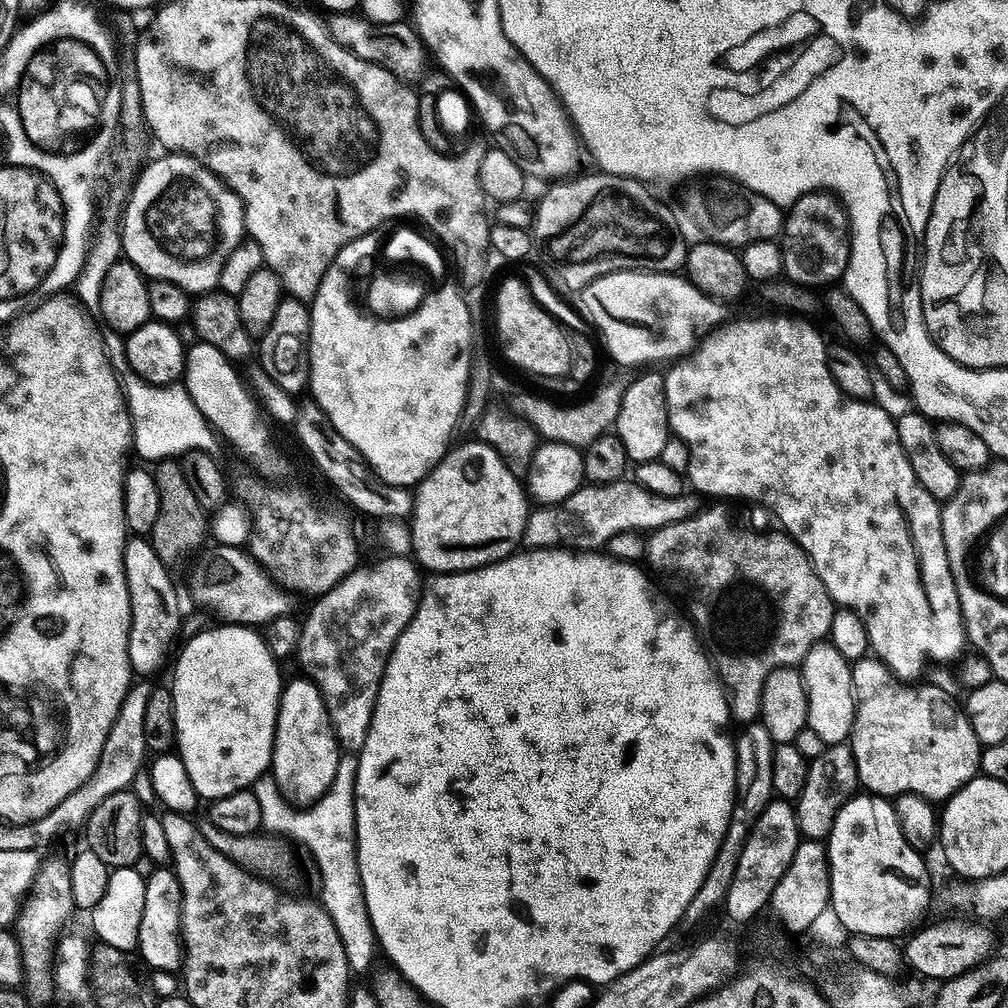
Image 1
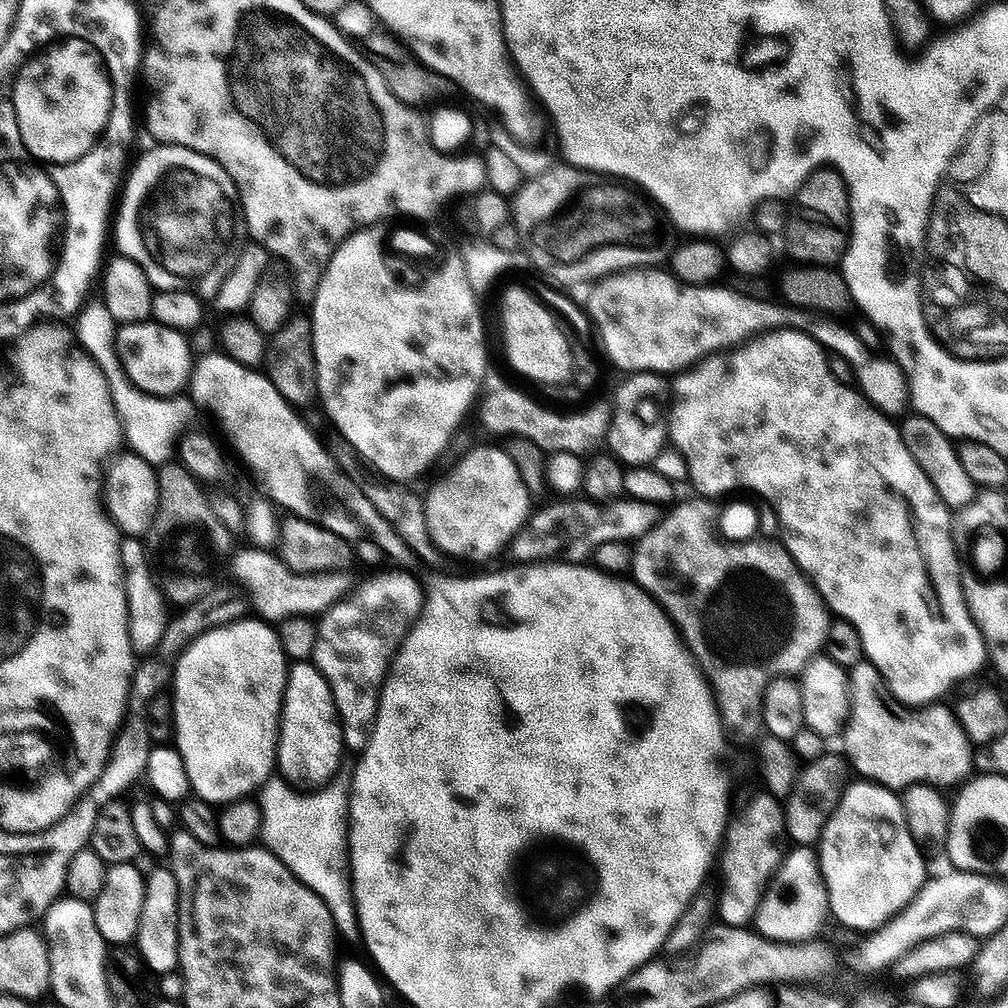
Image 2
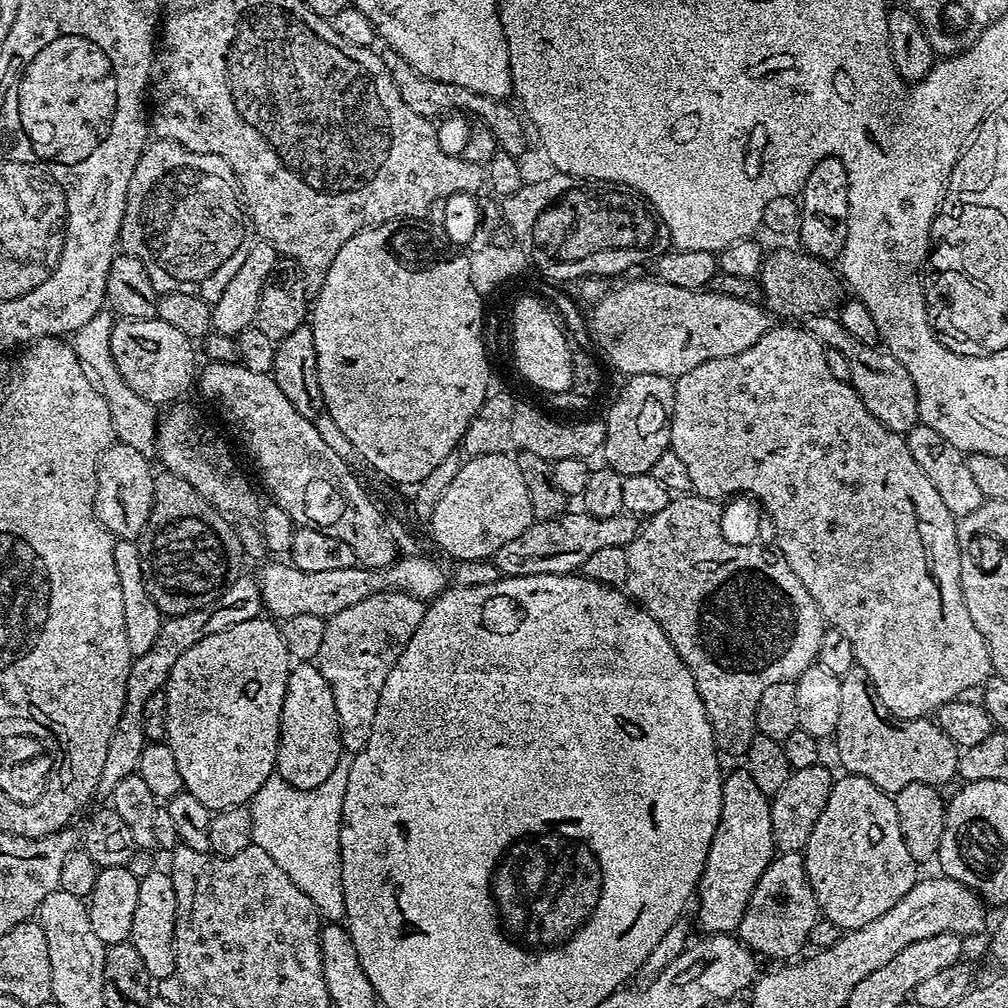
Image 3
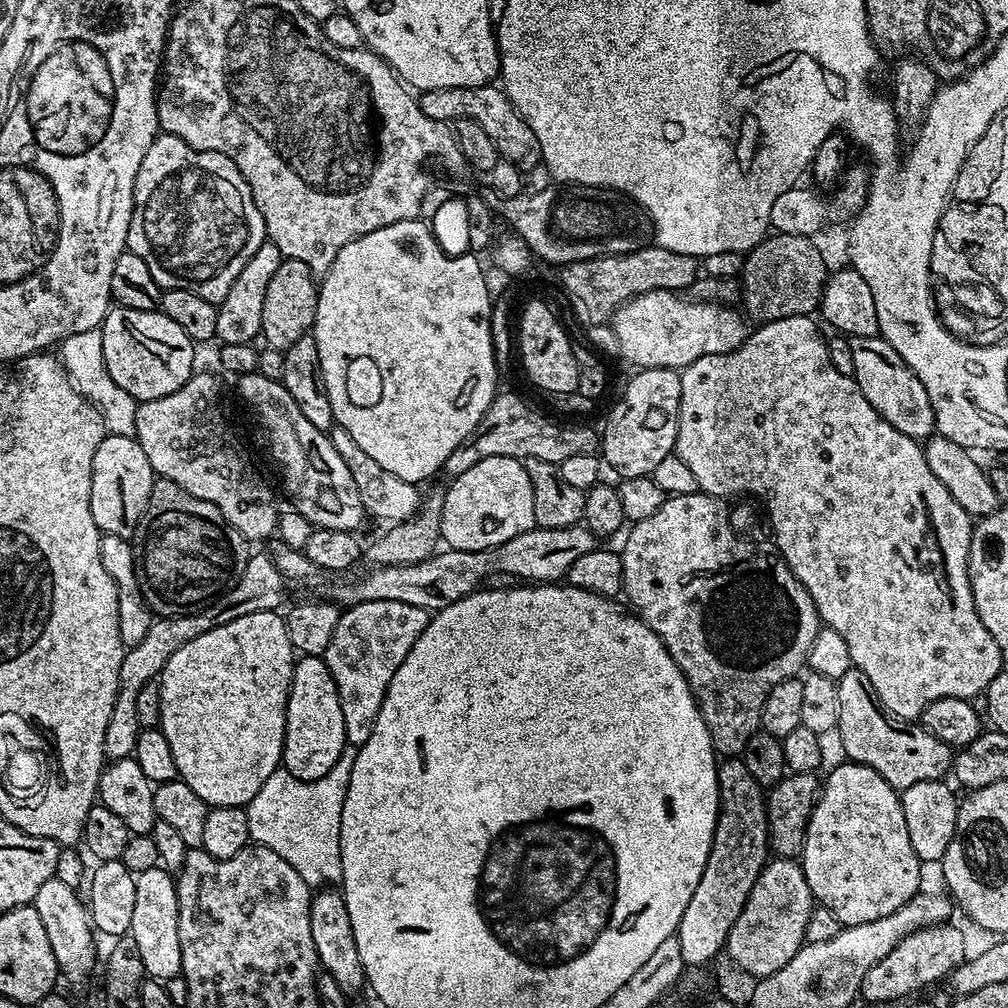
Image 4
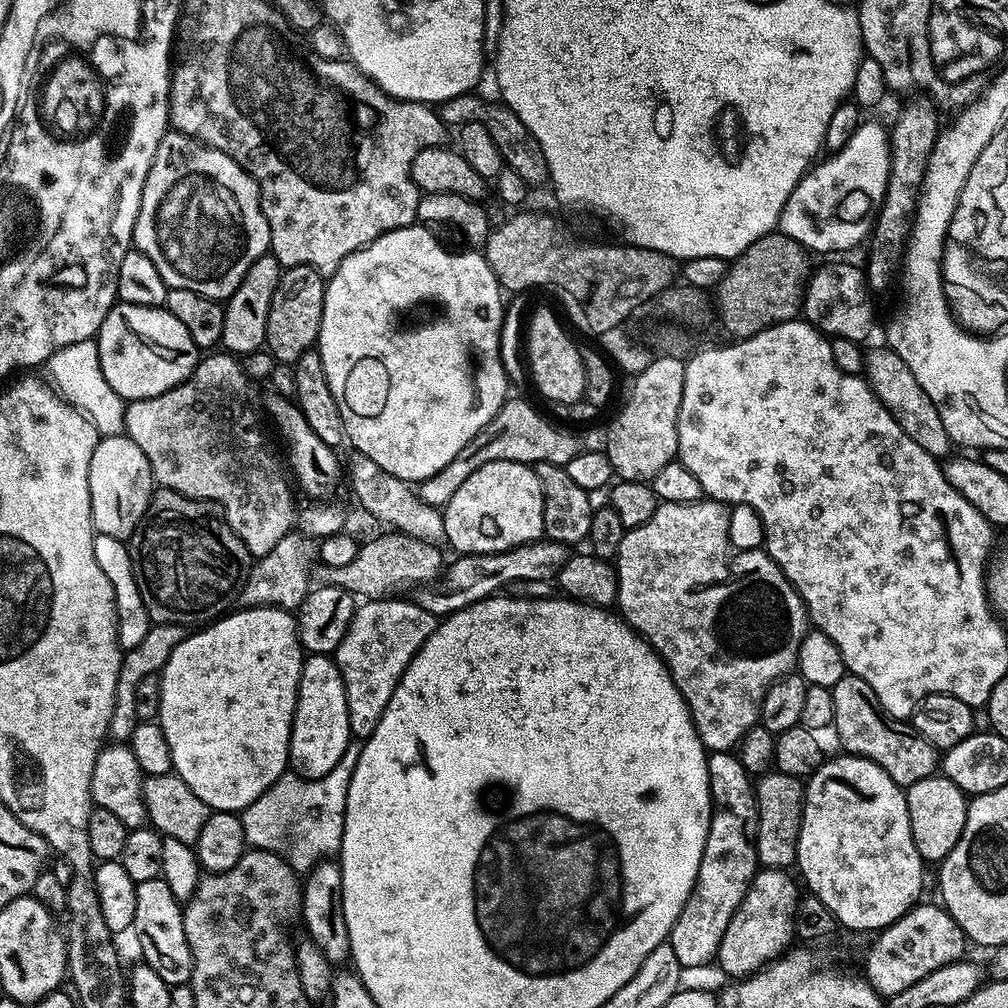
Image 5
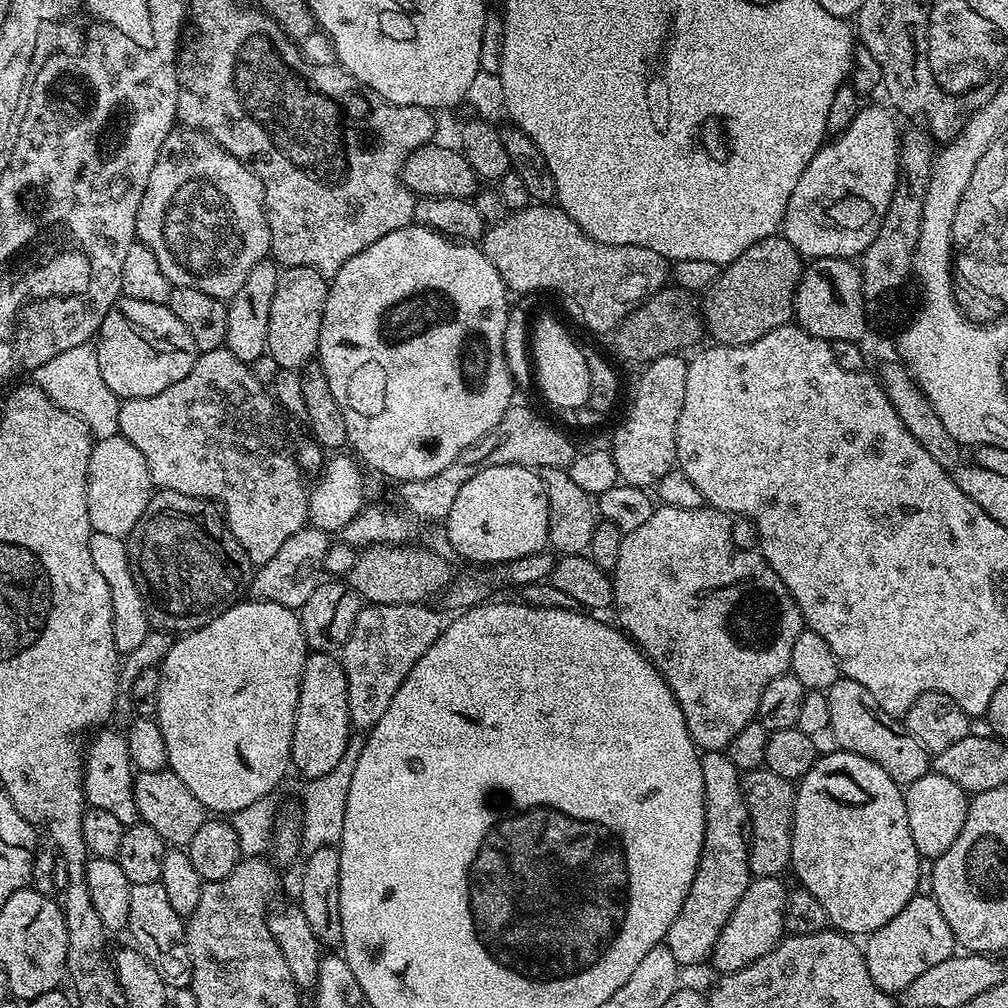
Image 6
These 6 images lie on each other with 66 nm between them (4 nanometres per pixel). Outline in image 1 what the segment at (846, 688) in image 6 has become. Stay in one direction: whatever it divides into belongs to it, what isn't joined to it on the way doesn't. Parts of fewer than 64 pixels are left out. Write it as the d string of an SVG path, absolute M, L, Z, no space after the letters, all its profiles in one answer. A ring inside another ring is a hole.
M865 658L863 660L855 661L855 663L852 664L852 689L854 690L854 694L856 695L856 713L854 714L854 722L852 723L852 734L850 737L850 747L852 750L852 757L854 758L854 762L856 763L856 779L857 779L857 781L859 781L859 783L861 785L863 785L863 787L864 787L864 784L866 787L868 787L865 789L867 789L867 791L869 793L872 793L872 794L875 794L878 796L882 796L885 798L895 798L897 796L904 795L904 793L906 793L906 792L912 792L916 796L924 797L925 800L930 800L933 802L943 802L943 801L947 800L948 797L950 797L954 793L956 793L963 784L969 784L969 782L971 782L972 779L974 779L974 777L976 777L976 775L980 772L980 754L982 751L982 745L980 743L979 738L977 738L977 736L974 734L974 730L970 726L970 722L968 721L967 715L965 715L965 713L963 711L961 711L961 709L959 707L957 707L957 705L956 705L956 708L957 708L956 709L955 706L952 705L950 701L948 701L948 696L946 693L943 692L942 689L935 688L935 686L932 684L924 684L924 685L923 684L924 683L921 683L919 686L916 686L916 687L921 686L921 688L916 688L913 690L913 692L907 692L907 690L904 689L907 687L901 686L898 683L896 677L893 676L892 672L889 671L889 669L886 667L885 664L880 663L879 660L877 660L875 658Z

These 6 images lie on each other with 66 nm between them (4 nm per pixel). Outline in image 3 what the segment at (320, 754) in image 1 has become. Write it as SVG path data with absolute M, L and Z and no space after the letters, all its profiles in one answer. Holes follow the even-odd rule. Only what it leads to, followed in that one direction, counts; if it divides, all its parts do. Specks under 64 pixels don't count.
M297 663L288 673L288 693L280 715L280 745L276 751L276 772L290 786L310 790L322 786L322 782L326 782L326 778L334 774L341 762L340 719L334 706L332 688L315 663Z

